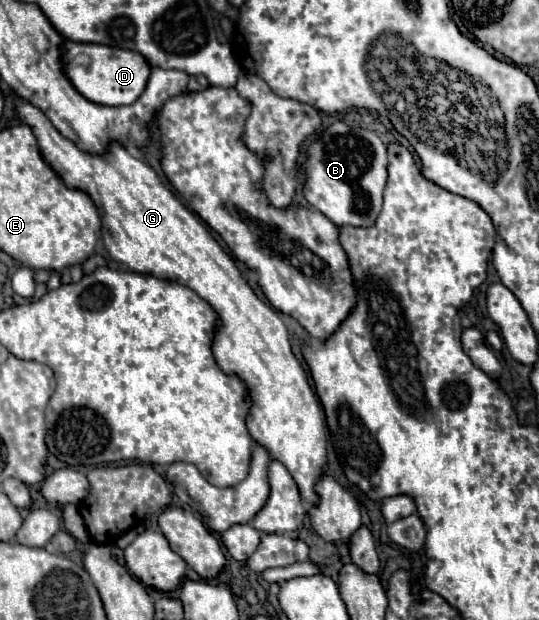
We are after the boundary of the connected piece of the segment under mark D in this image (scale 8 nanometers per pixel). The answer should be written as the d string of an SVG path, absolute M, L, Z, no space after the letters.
M66 40L66 52L62 56L64 72L74 84L74 88L88 100L104 106L128 106L136 102L136 98L144 92L150 66L140 52L102 46L102 44L78 44Z

